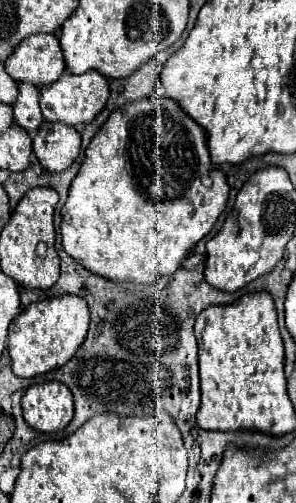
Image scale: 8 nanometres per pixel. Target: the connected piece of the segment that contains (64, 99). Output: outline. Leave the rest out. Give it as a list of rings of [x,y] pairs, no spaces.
[[[90,70],[78,76],[72,72],[64,72],[64,76],[58,82],[40,90],[40,108],[48,122],[60,122],[60,124],[80,128],[84,124],[90,124],[102,112],[108,96],[110,96],[108,80],[100,72]]]

